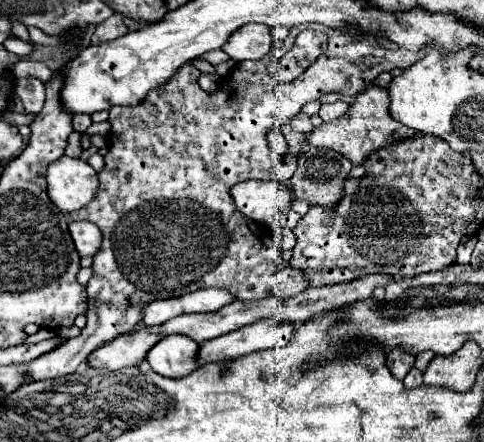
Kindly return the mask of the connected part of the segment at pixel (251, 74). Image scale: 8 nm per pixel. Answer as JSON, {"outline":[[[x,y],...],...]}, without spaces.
{"outline":[[[350,23],[348,29],[322,27],[320,31],[328,35],[328,49],[292,83],[278,83],[270,77],[266,57],[260,61],[238,63],[218,91],[206,93],[198,85],[198,69],[186,63],[166,85],[150,91],[140,105],[110,109],[108,121],[112,125],[112,133],[110,149],[104,157],[106,165],[98,173],[100,189],[86,207],[70,213],[74,221],[96,223],[104,235],[102,247],[94,255],[94,275],[86,285],[90,297],[90,307],[86,311],[88,323],[80,337],[64,341],[54,351],[26,365],[32,381],[74,373],[94,349],[114,341],[118,335],[134,331],[142,319],[142,307],[150,301],[180,297],[198,289],[226,289],[236,301],[258,301],[270,295],[292,297],[308,287],[306,273],[284,263],[276,233],[272,229],[266,233],[266,227],[238,213],[230,197],[230,187],[246,179],[272,179],[274,167],[270,161],[268,133],[288,123],[296,113],[300,113],[304,103],[328,93],[354,97],[380,73],[408,69],[430,51],[430,45],[418,53],[402,47],[396,51],[384,49],[376,43],[374,35],[364,33],[360,27]]]}

